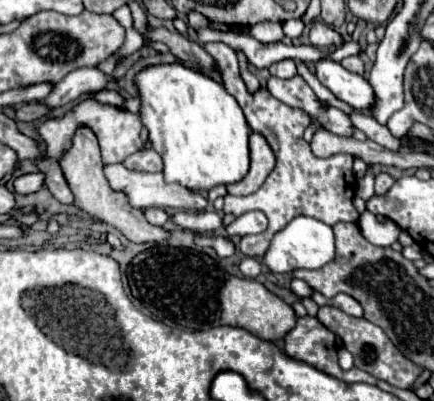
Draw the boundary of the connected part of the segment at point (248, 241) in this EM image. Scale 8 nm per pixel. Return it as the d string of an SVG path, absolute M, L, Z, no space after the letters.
M207 43L205 51L213 57L213 61L217 65L217 73L221 75L225 89L241 105L251 131L263 135L277 157L275 169L269 173L265 183L261 185L261 189L257 189L255 193L245 195L245 197L225 199L225 207L223 207L225 213L233 213L235 217L239 217L247 211L259 209L269 219L269 225L263 233L241 239L241 251L247 257L261 257L261 253L265 253L265 249L269 249L269 241L273 239L273 233L277 233L277 229L283 229L297 215L315 217L327 225L335 225L341 221L357 223L359 213L353 207L353 195L355 195L355 187L357 187L357 179L353 175L353 157L347 153L337 153L327 159L315 157L311 153L309 143L303 139L303 131L309 125L309 115L305 111L293 109L281 101L277 101L265 87L261 87L255 93L249 93L247 85L239 73L237 55L229 45Z

